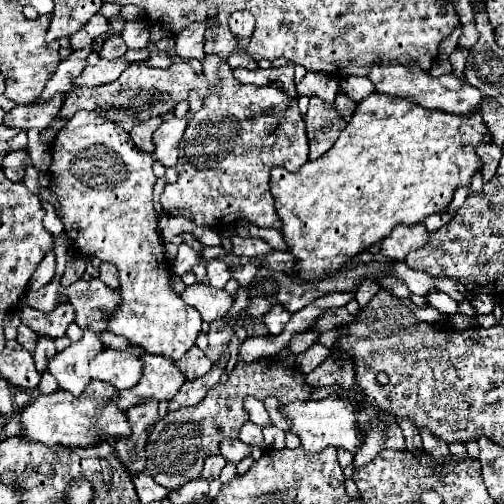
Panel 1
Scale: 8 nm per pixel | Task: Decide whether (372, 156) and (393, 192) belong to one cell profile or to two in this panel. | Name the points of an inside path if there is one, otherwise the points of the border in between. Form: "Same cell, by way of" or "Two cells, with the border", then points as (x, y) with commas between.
Same cell, by way of (382, 156), (388, 168)

